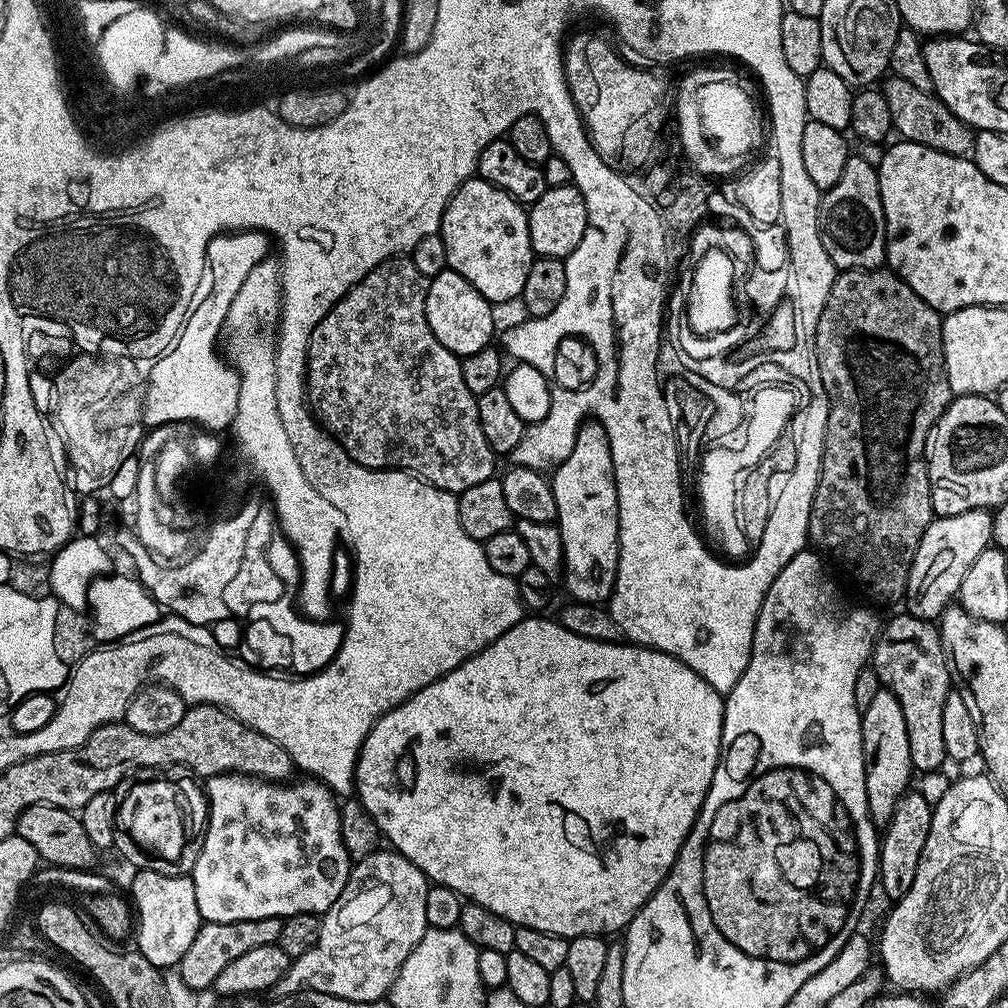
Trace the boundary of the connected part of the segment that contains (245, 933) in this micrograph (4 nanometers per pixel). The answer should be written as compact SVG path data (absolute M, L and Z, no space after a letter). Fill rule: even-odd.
M279 916L243 920L237 924L201 923L198 934L194 934L194 942L190 942L186 954L182 954L178 965L182 974L182 982L186 982L186 986L190 986L197 994L203 993L203 988L211 989L215 985L218 974L222 974L223 968L229 962L234 962L234 958L246 954L246 950L254 950L254 946L270 946L277 943L282 934L283 925L283 919Z

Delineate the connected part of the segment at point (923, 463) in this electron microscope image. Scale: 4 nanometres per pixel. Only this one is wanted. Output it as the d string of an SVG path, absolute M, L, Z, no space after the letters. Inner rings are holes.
M857 268L839 273L830 290L830 298L826 298L826 306L814 326L816 329L816 361L820 371L820 381L828 395L826 404L826 438L824 453L819 462L822 464L816 493L811 500L810 526L808 540L821 553L833 556L840 564L848 567L848 572L876 600L904 600L904 591L910 578L910 566L914 562L914 554L918 550L918 542L922 542L922 534L926 534L929 524L934 519L932 499L930 498L930 478L926 449L930 443L932 428L944 413L954 397L950 390L950 382L944 365L944 347L942 346L942 316L935 312L925 300L918 298L914 290L902 277L891 270L869 270Z

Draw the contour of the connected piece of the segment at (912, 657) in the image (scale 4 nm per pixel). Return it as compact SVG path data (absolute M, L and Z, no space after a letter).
M901 614L885 623L880 636L872 646L870 668L876 671L881 685L886 686L898 698L902 714L906 718L906 730L910 738L910 758L913 769L920 772L936 772L946 764L942 740L942 708L950 691L950 661L940 641L937 625L931 620Z

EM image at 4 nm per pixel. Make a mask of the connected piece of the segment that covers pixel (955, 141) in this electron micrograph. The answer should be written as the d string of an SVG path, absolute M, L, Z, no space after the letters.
M895 75L887 77L885 82L882 91L889 103L893 129L901 139L916 141L919 145L940 149L952 156L967 155L971 151L975 131L958 119L933 93L919 90L918 86Z

